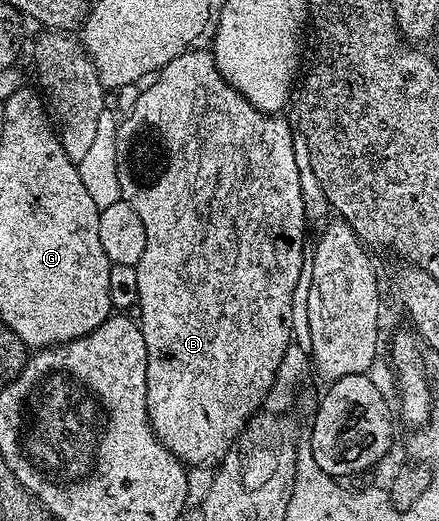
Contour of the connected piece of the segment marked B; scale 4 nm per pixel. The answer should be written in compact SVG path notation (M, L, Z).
M191 48L185 54L179 56L176 60L171 62L158 71L154 82L138 99L134 102L134 107L130 110L130 115L126 119L121 119L118 122L118 139L116 140L116 156L118 157L118 175L120 176L120 192L122 193L122 201L127 202L132 208L136 208L136 216L140 216L140 220L144 224L144 236L146 243L144 244L144 256L140 256L136 267L134 282L138 285L138 310L142 313L140 317L140 325L142 328L142 335L144 336L144 344L148 348L148 416L152 428L156 432L156 436L166 445L171 454L184 464L190 466L208 466L213 467L215 464L221 462L225 454L230 451L232 444L242 434L247 424L250 423L251 418L263 409L264 403L270 397L270 389L276 380L276 368L280 368L280 360L284 360L284 352L292 345L292 335L294 329L292 328L292 292L296 292L296 280L300 280L300 268L308 261L308 242L306 246L306 229L308 223L306 221L306 213L304 212L304 196L300 196L300 172L296 168L296 152L294 151L294 135L295 131L285 122L284 117L275 114L266 114L264 111L257 110L256 107L250 103L244 95L236 88L226 82L224 76L217 70L214 65L214 55L209 49L198 50L199 48Z

